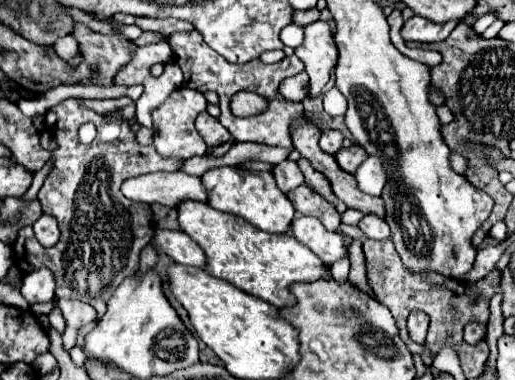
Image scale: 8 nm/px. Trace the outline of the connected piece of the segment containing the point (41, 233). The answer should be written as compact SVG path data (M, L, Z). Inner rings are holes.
M43 214L43 216L33 224L33 232L35 232L37 240L39 240L43 246L47 246L47 248L55 246L57 240L59 240L57 220L55 220L53 216L49 216L49 214Z

